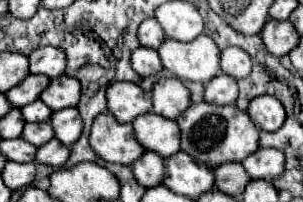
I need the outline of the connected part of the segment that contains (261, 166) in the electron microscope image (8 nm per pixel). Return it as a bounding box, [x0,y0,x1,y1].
[242,147,286,181]

